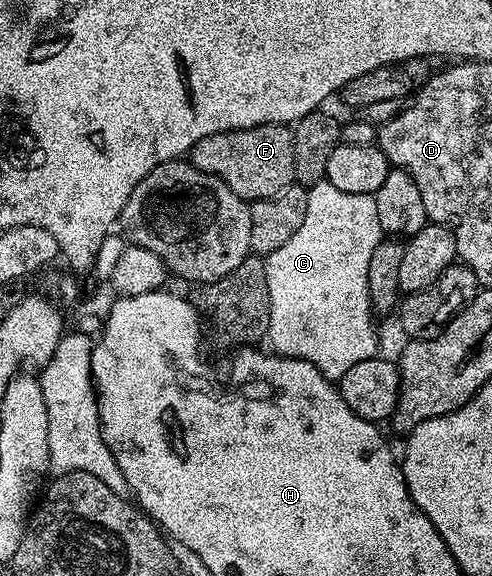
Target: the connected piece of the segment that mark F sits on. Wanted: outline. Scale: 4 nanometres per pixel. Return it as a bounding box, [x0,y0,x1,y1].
[189,123,295,201]

